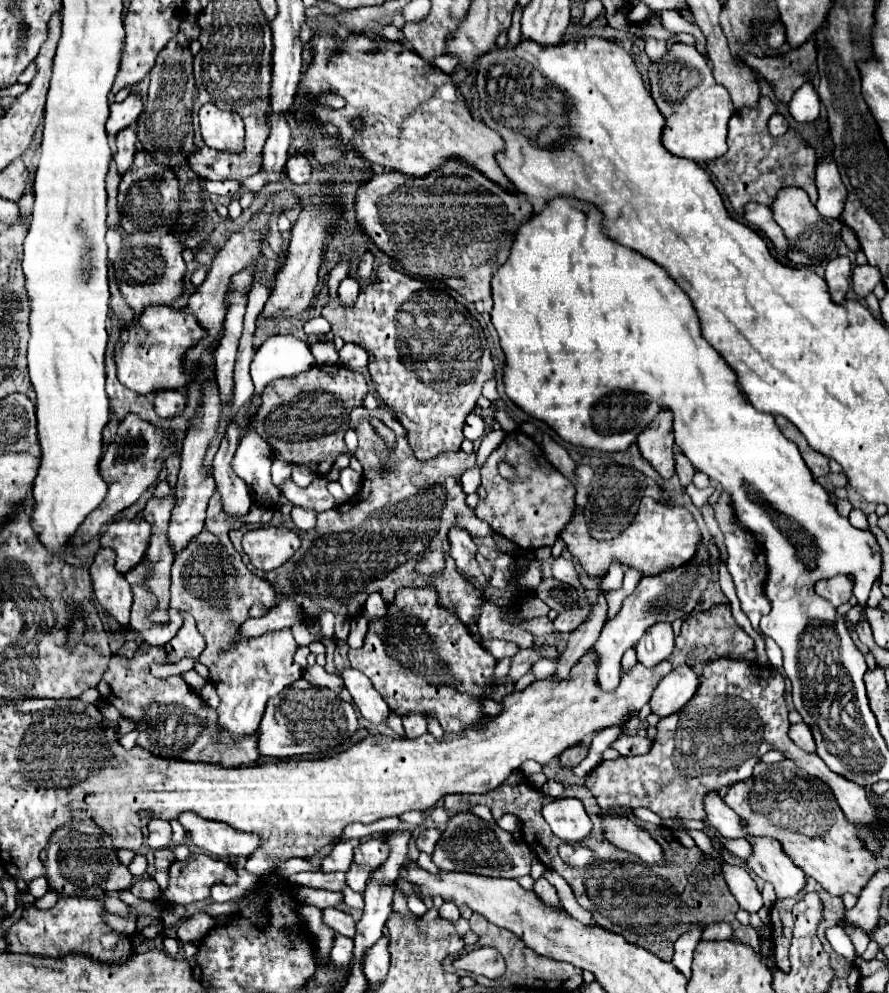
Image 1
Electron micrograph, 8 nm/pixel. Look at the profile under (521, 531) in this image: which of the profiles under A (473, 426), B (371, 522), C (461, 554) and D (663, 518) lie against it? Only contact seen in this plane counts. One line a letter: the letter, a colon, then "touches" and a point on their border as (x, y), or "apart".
A: apart
B: touches (484, 520)
C: apart
D: touches (570, 521)

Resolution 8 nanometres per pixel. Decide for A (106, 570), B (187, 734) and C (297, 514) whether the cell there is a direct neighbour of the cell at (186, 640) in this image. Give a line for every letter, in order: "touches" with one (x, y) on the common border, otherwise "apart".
A: apart
B: touches (165, 654)
C: apart

